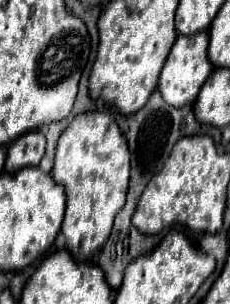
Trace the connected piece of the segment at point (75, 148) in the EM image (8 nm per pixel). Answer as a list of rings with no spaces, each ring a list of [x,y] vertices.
[[[88,110],[72,118],[58,140],[56,148],[56,164],[52,170],[52,178],[66,188],[66,216],[62,222],[62,234],[66,236],[66,248],[78,262],[88,262],[96,250],[104,246],[110,236],[112,222],[116,214],[122,210],[128,192],[130,180],[130,154],[128,142],[124,142],[124,134],[112,120],[108,110]]]

